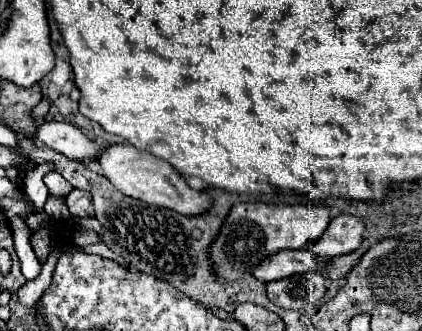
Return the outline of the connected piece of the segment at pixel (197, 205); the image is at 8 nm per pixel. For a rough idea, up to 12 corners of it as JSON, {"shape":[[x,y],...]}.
{"shape":[[114,144],[100,156],[104,176],[126,196],[182,216],[210,212],[166,162]]}

